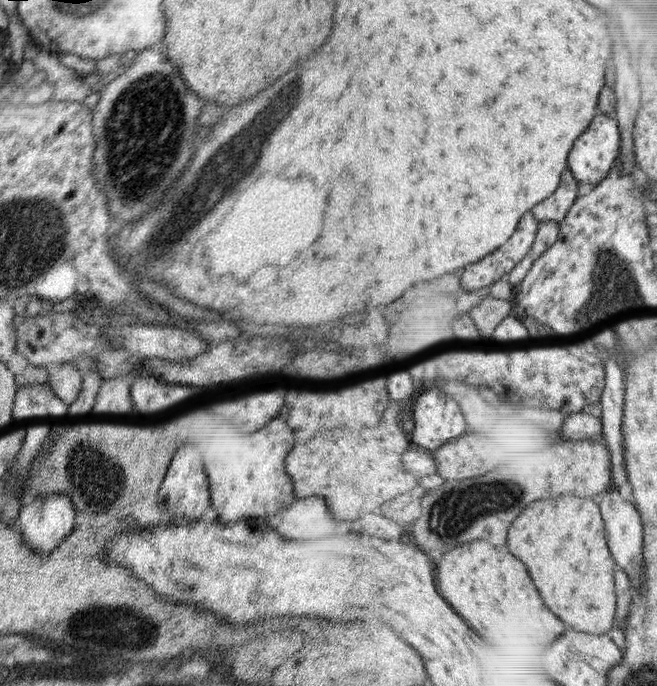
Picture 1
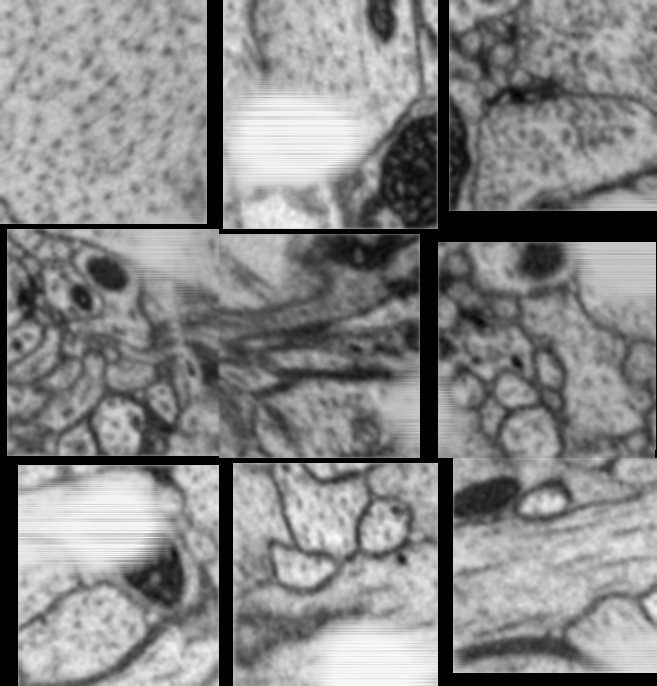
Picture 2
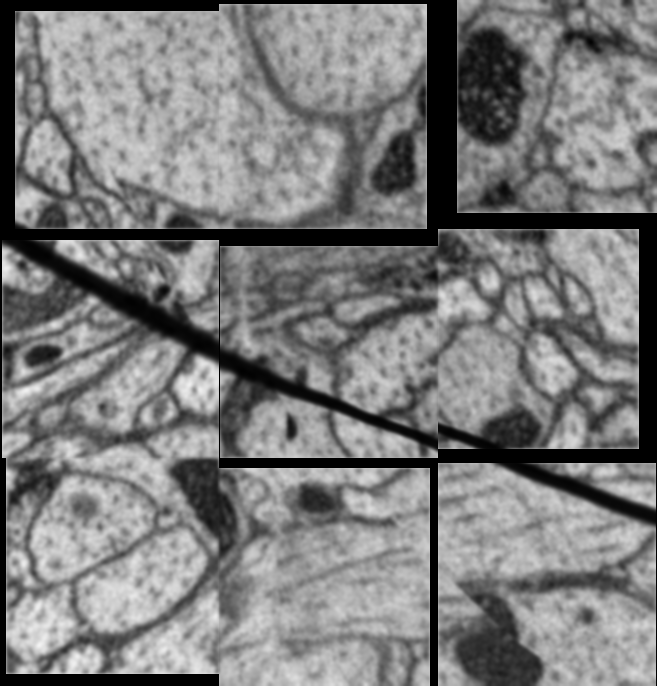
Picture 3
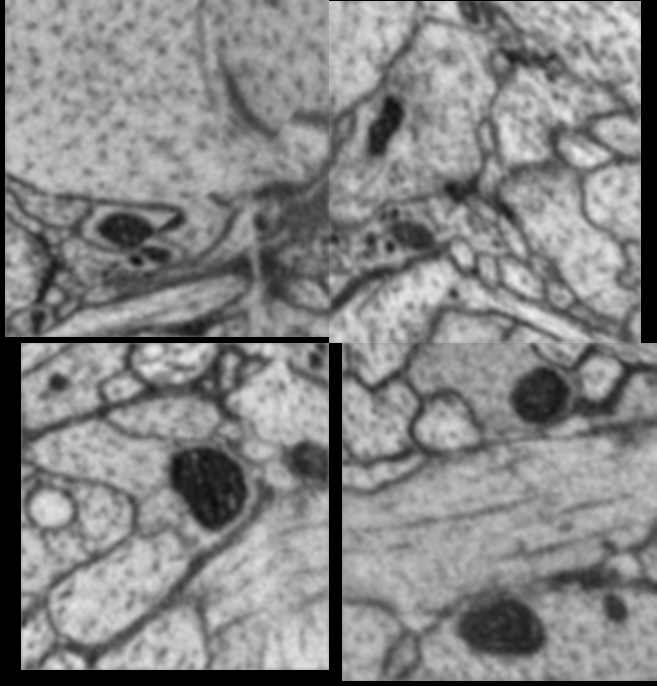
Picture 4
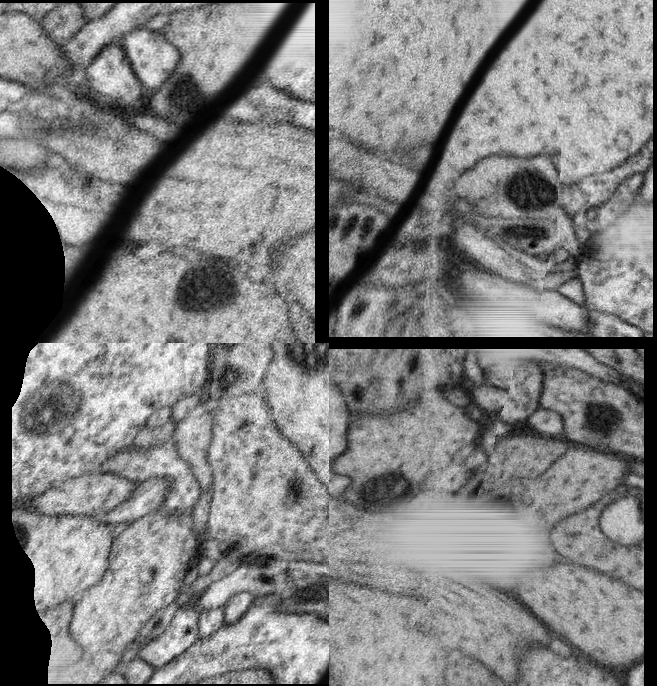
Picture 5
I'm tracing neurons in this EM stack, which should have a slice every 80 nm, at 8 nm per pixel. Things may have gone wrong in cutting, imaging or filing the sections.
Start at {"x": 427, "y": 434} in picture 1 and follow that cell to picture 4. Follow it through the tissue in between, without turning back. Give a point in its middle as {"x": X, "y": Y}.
{"x": 175, "y": 356}

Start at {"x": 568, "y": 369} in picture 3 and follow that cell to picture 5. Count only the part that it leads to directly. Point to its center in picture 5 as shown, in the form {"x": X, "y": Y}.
{"x": 150, "y": 57}

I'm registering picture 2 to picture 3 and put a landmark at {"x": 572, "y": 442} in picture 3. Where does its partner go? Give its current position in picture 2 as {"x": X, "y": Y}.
{"x": 559, "y": 492}

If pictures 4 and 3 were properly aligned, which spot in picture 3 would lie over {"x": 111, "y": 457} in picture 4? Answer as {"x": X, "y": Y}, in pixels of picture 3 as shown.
{"x": 148, "y": 463}

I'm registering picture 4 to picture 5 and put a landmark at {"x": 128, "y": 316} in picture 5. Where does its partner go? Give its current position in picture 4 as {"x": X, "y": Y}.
{"x": 592, "y": 647}

